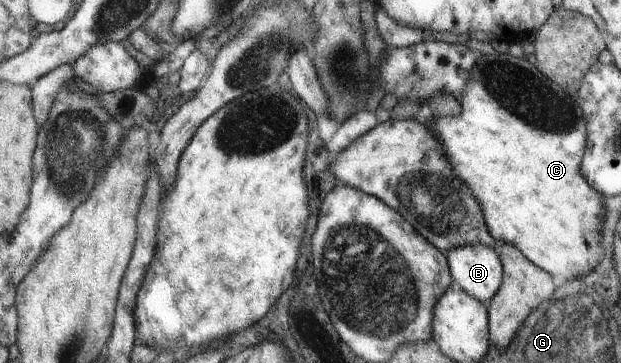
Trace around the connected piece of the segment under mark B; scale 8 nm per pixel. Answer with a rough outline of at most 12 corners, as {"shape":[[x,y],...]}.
{"shape":[[482,244],[445,253],[457,288],[487,307],[502,284]]}

